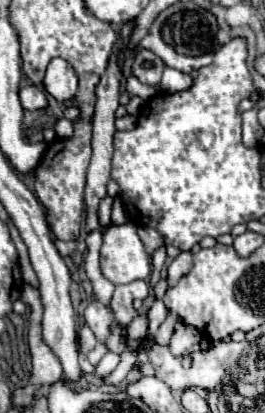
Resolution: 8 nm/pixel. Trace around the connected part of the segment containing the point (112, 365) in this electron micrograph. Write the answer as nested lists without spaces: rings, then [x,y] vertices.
[[[108,353],[100,363],[98,363],[98,367],[96,367],[96,377],[106,377],[110,371],[114,371],[116,369],[116,365],[120,363],[120,355],[118,353]]]

